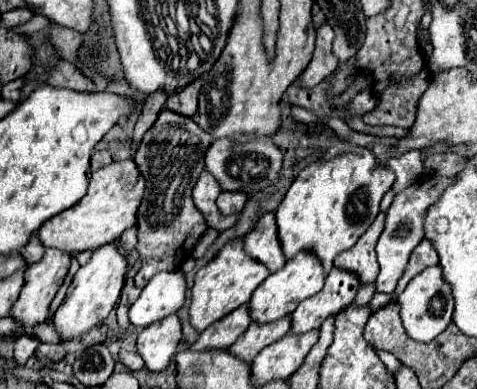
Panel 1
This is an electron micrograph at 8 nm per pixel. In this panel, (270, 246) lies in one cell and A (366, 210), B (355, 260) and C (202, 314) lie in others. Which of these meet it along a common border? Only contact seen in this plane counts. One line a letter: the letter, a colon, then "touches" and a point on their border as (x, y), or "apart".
A: touches (276, 238)
B: apart
C: touches (250, 257)

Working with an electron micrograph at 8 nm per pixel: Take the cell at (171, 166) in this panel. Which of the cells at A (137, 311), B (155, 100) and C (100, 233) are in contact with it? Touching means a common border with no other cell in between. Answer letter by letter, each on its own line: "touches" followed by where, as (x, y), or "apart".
A: touches (158, 273)
B: touches (145, 133)
C: touches (143, 190)

